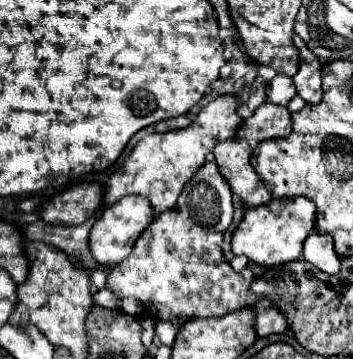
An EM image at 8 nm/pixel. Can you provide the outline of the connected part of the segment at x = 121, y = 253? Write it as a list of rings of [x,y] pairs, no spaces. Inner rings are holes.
[[[122,197],[122,201],[110,205],[110,209],[104,209],[100,219],[94,223],[90,237],[88,237],[88,247],[92,251],[92,257],[104,265],[104,267],[114,267],[122,263],[130,251],[142,229],[154,219],[154,211],[150,211],[150,205],[142,201],[142,197]]]

